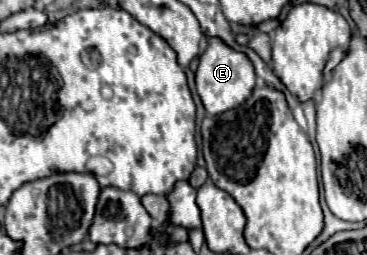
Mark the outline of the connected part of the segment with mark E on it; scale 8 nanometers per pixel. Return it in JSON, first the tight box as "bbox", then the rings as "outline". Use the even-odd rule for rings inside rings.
{"bbox":[196,37,256,115],"outline":[[[206,37],[206,49],[202,51],[200,63],[196,69],[196,91],[210,115],[224,113],[224,111],[234,109],[240,103],[244,103],[256,85],[254,79],[256,79],[254,67],[250,63],[250,59],[246,57],[246,53],[234,51],[232,47],[222,43],[222,39]]]}

